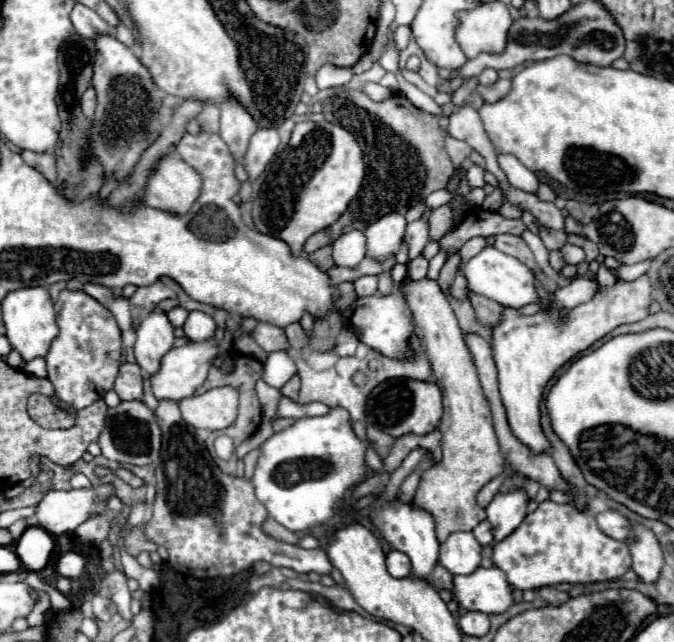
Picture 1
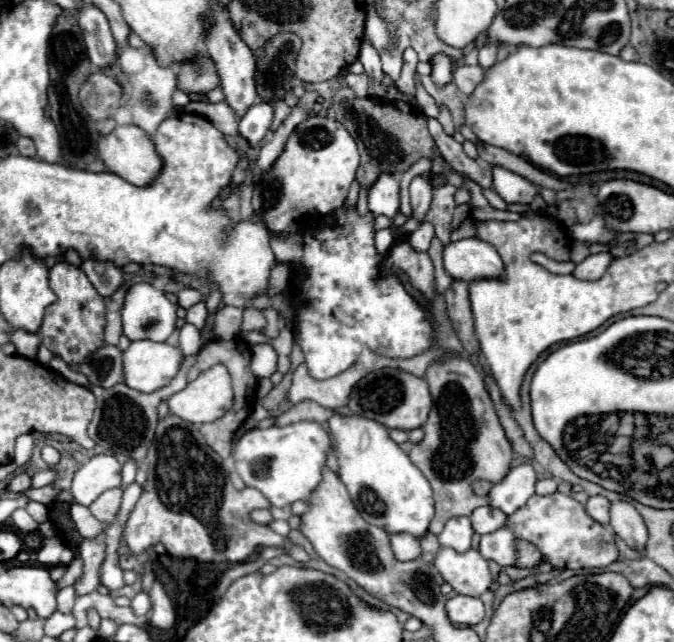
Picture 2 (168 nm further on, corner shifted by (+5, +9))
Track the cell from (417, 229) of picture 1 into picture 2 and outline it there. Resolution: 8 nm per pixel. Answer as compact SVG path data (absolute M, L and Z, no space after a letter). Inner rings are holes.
M417 176L413 178L409 192L411 192L411 208L413 208L411 218L415 218L417 222L423 222L431 208L431 184L427 184L421 176Z

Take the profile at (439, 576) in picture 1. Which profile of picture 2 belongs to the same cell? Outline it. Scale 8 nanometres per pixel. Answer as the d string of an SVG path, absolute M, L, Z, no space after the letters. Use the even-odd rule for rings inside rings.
M427 532L423 538L421 538L421 558L425 560L425 562L433 562L435 560L435 556L437 556L437 552L439 552L439 542L437 542L437 538L431 534L431 532Z

